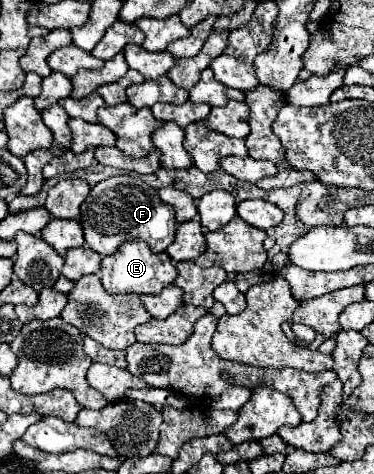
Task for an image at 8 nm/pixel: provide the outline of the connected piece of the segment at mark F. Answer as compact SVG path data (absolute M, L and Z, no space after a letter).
M113 176L95 184L83 202L79 224L85 232L85 242L89 248L107 256L115 252L127 240L143 240L153 252L165 252L175 236L175 212L171 206L163 204L149 184L139 176Z

